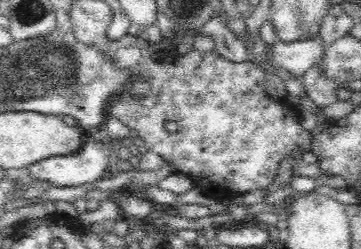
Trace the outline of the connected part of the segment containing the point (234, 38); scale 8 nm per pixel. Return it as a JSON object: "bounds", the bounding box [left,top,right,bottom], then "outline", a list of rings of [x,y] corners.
{"bounds":[201,17,248,63],"outline":[[[220,17],[209,19],[201,30],[206,35],[210,35],[214,41],[214,52],[216,54],[233,63],[242,63],[248,60],[247,44],[244,44],[238,35],[233,34]]]}

